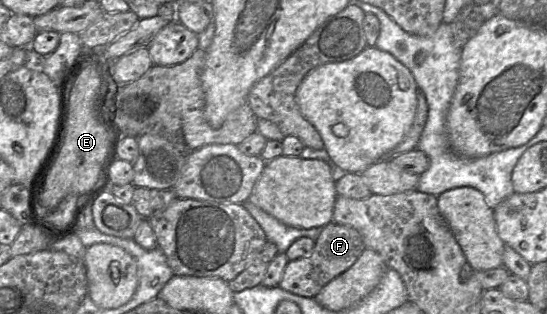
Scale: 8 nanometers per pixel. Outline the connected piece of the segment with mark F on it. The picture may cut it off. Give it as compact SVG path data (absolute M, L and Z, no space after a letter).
M332 221L322 228L310 255L287 263L279 286L290 293L314 298L326 284L347 271L365 248L362 236L355 228Z

